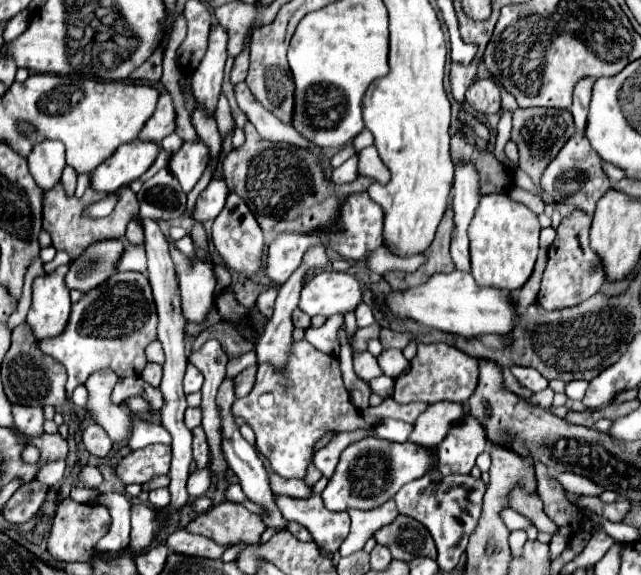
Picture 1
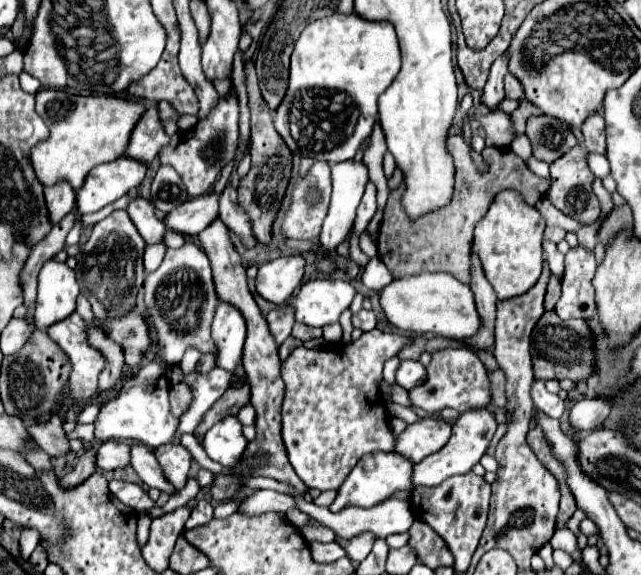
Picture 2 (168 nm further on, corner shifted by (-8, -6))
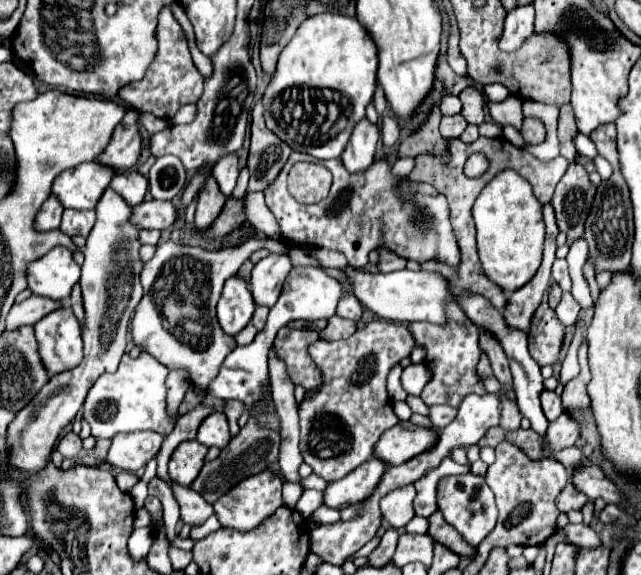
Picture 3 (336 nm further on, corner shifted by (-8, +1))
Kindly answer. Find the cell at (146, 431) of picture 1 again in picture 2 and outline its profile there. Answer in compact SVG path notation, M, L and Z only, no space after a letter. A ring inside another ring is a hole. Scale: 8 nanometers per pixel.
M144 363L136 375L126 377L122 387L116 391L116 399L106 403L96 419L96 439L126 439L138 441L148 447L168 445L176 437L178 419L170 413L168 405L168 377L158 363Z

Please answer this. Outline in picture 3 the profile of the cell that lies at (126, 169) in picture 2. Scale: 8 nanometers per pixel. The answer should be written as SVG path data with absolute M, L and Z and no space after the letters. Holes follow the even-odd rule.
M84 162L72 170L64 170L52 184L52 194L64 208L92 210L100 194L110 186L116 172L100 162Z

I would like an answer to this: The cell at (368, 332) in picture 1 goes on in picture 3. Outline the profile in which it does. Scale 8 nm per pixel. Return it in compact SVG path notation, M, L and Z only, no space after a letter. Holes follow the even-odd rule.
M374 320L366 324L362 330L356 330L348 340L340 342L318 340L308 348L314 362L320 366L324 374L320 392L306 394L304 402L300 404L300 452L304 456L304 462L312 466L314 474L324 478L326 482L332 482L344 478L348 472L352 472L368 458L372 458L374 444L382 436L382 432L400 422L392 410L392 400L386 392L386 378L402 358L410 356L414 346L416 346L414 338L410 336L404 324Z

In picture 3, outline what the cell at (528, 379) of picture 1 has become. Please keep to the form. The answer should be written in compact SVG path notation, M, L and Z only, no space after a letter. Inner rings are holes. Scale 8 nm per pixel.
M544 390L542 396L542 410L544 416L548 418L548 422L554 422L560 414L562 414L562 402L560 402L560 394L556 390Z

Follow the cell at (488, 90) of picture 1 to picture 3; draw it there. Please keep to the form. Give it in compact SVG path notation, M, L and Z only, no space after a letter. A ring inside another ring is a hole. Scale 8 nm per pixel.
M516 6L508 10L506 28L500 38L500 50L512 52L520 48L520 44L534 32L534 6Z

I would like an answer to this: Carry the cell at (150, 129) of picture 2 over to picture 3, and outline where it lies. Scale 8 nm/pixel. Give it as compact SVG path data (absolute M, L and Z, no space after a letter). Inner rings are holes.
M130 108L122 118L122 122L116 126L112 140L98 156L98 162L102 162L104 166L116 172L128 170L140 158L140 148L142 148L140 144L142 144L142 138L138 132L138 112Z

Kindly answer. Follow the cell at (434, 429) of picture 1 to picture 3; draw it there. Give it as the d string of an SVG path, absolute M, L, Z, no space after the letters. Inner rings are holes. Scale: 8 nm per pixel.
M398 422L380 436L374 448L374 458L380 458L388 466L398 466L422 454L436 438L438 436L432 430L414 426L412 422Z

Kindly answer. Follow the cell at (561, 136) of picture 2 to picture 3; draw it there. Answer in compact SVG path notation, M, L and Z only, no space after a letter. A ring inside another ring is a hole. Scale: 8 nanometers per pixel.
M524 118L520 134L522 134L526 144L540 144L546 138L544 124L540 120L534 120L534 118Z

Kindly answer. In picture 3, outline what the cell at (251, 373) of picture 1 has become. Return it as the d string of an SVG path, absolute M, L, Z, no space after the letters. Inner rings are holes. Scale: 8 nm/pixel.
M196 406L194 410L190 410L188 414L180 416L176 420L176 426L174 430L166 436L158 456L156 456L156 462L158 462L158 468L156 468L156 476L160 480L164 480L168 486L172 484L170 476L168 476L168 460L172 456L172 452L178 448L180 442L186 442L186 440L194 440L196 438L196 430L202 422L202 418L206 418L208 414L212 412L212 408L206 408L206 406Z

